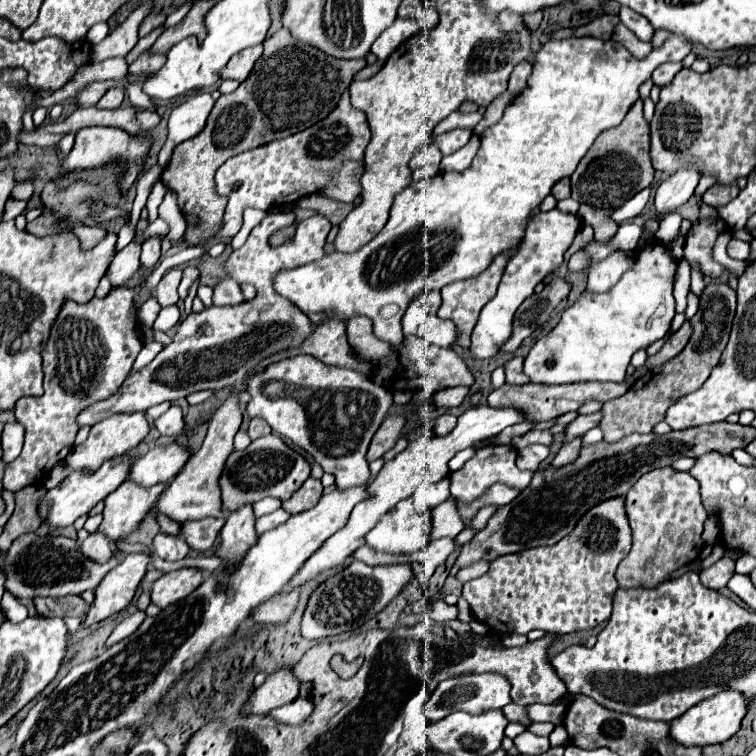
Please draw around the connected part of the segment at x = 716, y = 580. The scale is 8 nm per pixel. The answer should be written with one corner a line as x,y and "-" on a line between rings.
723,556
719,562
715,562
711,568
705,568
699,576
707,588
721,590
727,586
729,578
735,574
735,560
729,556

